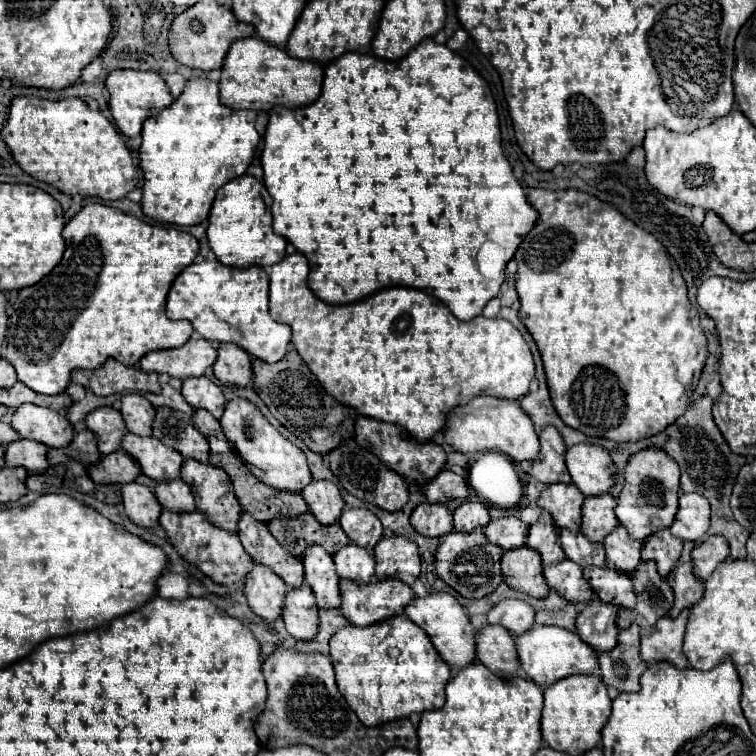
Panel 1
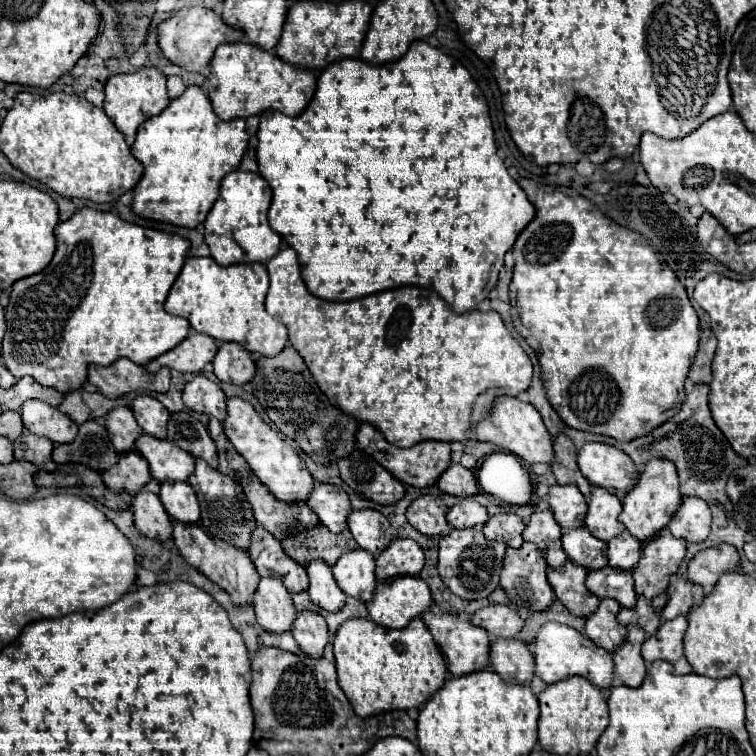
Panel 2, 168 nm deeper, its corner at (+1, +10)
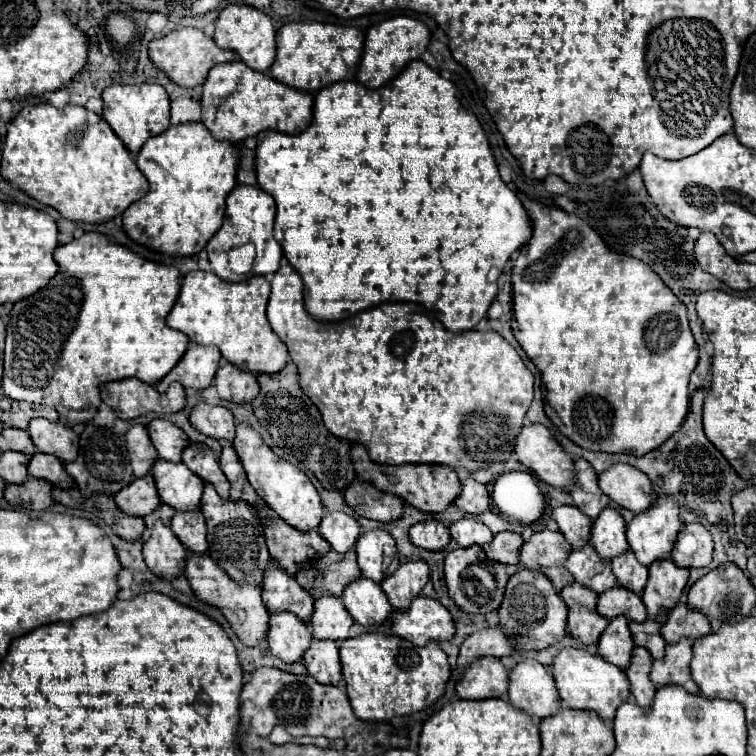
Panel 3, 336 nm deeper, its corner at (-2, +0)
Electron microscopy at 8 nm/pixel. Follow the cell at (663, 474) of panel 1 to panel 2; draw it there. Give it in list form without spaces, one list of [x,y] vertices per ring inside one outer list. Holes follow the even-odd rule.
[[[652,458],[652,462],[644,464],[644,470],[640,472],[636,486],[624,496],[622,502],[624,508],[618,520],[628,528],[632,536],[636,536],[640,542],[646,542],[670,522],[680,502],[682,502],[682,494],[678,490],[678,474],[674,462],[668,458]]]

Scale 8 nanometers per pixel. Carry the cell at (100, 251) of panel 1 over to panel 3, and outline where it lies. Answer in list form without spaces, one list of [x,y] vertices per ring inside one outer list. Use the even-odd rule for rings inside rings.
[[[87,232],[79,240],[57,246],[53,258],[59,266],[55,278],[37,294],[13,304],[7,324],[1,390],[11,400],[53,406],[69,426],[75,426],[95,418],[101,404],[101,384],[121,378],[139,378],[155,386],[181,360],[189,338],[165,324],[179,294],[177,268],[147,262],[97,232]]]

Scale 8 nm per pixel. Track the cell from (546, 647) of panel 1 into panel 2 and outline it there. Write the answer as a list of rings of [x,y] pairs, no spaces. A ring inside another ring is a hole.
[[[546,622],[534,642],[532,642],[532,650],[534,650],[534,660],[536,660],[536,676],[542,678],[546,684],[554,684],[558,680],[564,680],[572,674],[580,674],[584,678],[588,678],[594,686],[598,688],[606,688],[610,686],[612,680],[612,654],[600,646],[596,646],[590,638],[586,638],[582,632],[560,624],[560,622]]]

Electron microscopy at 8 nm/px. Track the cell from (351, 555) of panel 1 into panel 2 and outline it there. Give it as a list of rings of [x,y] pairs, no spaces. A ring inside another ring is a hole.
[[[356,548],[340,556],[336,566],[332,566],[334,578],[342,592],[346,592],[352,598],[358,598],[362,602],[368,602],[372,598],[372,592],[376,588],[376,576],[374,576],[374,556]]]

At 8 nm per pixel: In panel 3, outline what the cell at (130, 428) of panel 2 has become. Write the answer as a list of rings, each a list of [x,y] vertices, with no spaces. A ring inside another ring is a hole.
[[[133,426],[125,438],[127,438],[127,452],[131,458],[131,466],[133,466],[135,476],[139,478],[139,476],[149,474],[151,466],[155,464],[155,460],[159,456],[157,456],[155,446],[151,444],[147,430],[143,426]]]

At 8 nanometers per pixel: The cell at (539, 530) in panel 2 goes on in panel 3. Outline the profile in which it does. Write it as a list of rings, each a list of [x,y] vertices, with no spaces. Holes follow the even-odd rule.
[[[541,530],[535,532],[519,550],[519,564],[543,572],[555,586],[557,592],[565,588],[565,584],[573,582],[571,572],[565,568],[565,560],[571,552],[571,546],[563,538],[561,532]]]

